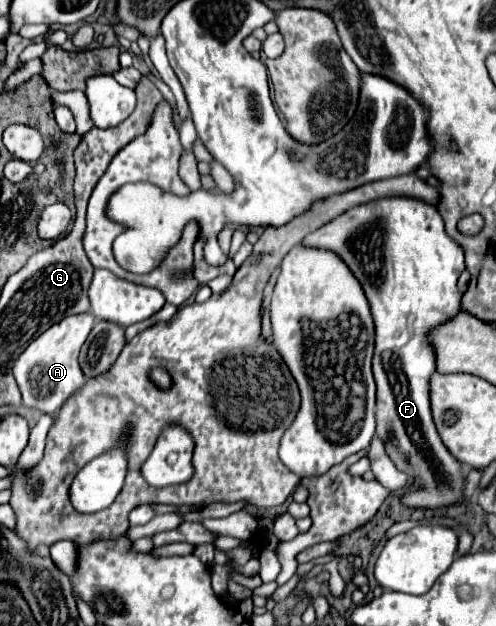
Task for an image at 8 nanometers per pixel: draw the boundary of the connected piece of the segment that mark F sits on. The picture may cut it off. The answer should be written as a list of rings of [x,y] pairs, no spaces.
[[[387,196],[355,206],[319,230],[311,232],[303,244],[327,248],[343,256],[345,264],[363,284],[371,304],[375,318],[373,374],[377,382],[377,436],[385,442],[387,456],[395,462],[395,466],[407,474],[417,476],[419,482],[413,486],[413,492],[403,498],[403,502],[413,508],[439,508],[461,502],[465,484],[463,468],[439,440],[429,410],[429,378],[435,372],[435,354],[427,342],[427,332],[461,312],[461,292],[457,290],[457,278],[465,270],[463,248],[459,248],[459,244],[447,236],[443,218],[433,204],[409,196]]]

